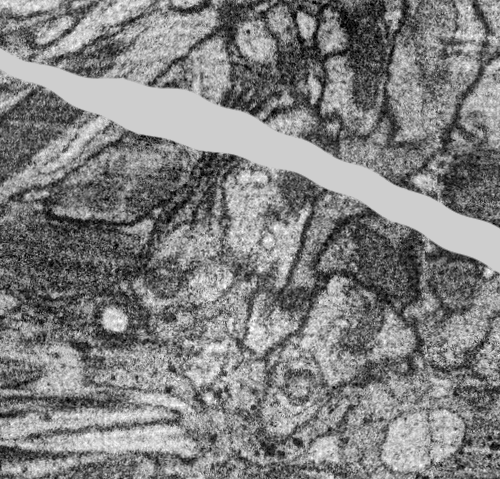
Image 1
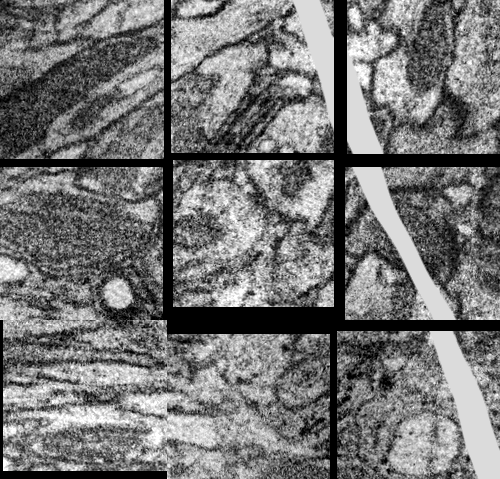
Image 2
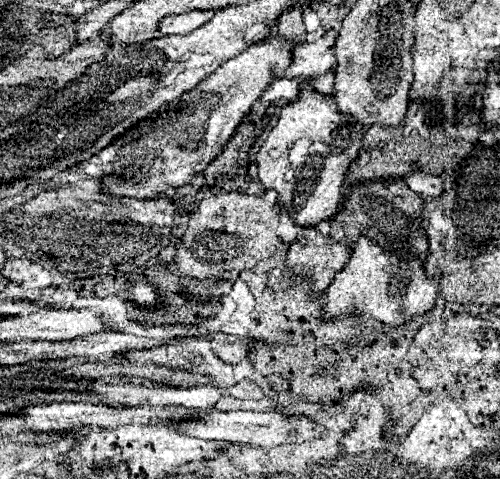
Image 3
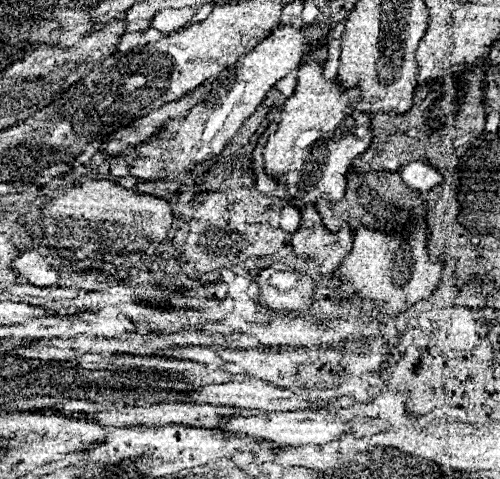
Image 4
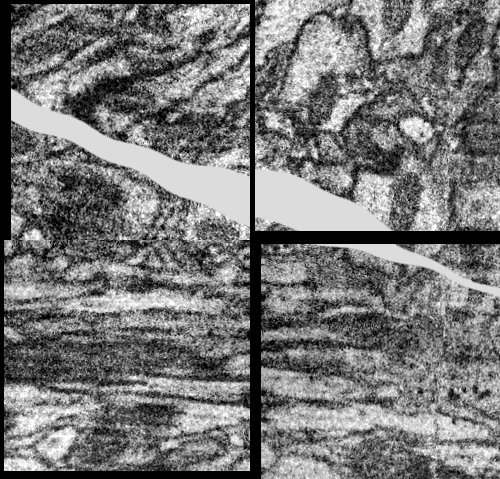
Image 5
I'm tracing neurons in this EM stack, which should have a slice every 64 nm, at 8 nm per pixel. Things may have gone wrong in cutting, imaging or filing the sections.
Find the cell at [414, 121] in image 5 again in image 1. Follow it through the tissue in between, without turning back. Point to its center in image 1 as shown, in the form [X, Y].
[429, 185]

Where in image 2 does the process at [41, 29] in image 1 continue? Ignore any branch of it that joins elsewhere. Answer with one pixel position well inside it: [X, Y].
[71, 17]

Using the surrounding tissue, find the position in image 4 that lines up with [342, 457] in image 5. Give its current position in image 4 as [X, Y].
[353, 465]

